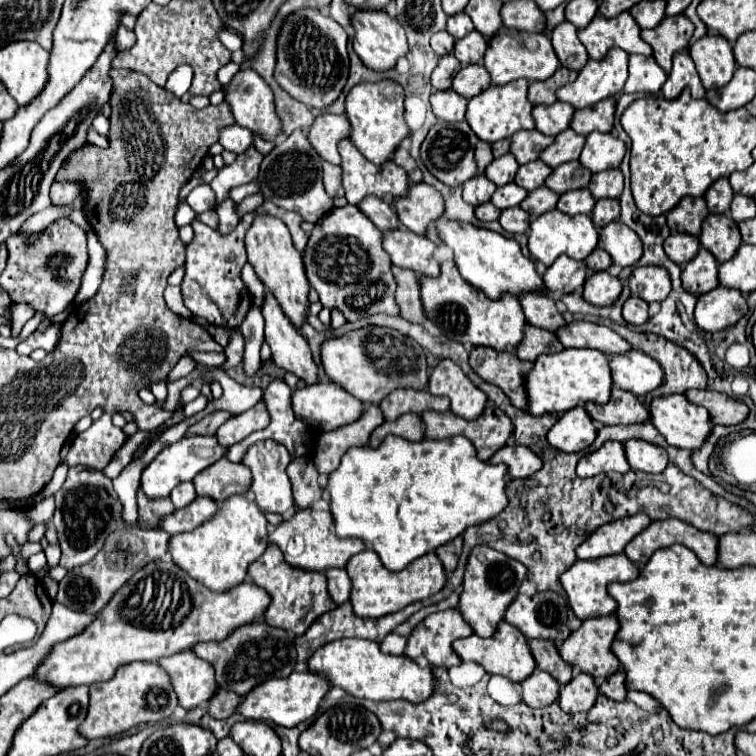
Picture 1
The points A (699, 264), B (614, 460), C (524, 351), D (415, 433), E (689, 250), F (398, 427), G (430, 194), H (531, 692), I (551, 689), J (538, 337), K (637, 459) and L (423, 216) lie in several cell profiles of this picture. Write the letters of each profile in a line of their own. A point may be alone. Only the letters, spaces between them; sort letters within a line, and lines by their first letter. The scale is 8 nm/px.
A
B
C J
D F
E
G L
H I
K

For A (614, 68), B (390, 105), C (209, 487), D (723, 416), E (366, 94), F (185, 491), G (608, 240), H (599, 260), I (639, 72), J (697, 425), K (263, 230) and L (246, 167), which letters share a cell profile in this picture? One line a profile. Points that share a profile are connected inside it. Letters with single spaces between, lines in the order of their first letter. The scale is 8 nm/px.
A
B E
C
D
F
G
H
I
J
K
L

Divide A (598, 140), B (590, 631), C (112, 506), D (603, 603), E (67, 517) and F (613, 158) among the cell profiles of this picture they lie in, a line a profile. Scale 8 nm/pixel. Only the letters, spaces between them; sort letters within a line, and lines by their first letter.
A F
B
C E
D

